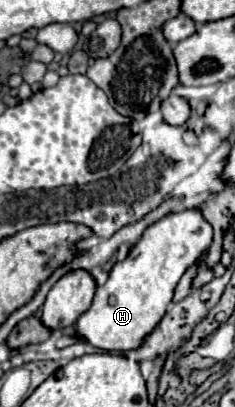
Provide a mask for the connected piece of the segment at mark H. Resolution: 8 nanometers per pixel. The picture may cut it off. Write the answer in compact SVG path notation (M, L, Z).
M198 208L172 212L144 230L128 256L114 264L108 280L98 286L92 306L78 318L74 336L108 352L134 350L160 322L182 274L212 242L212 226Z

